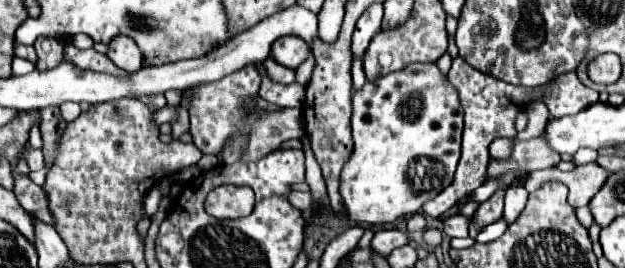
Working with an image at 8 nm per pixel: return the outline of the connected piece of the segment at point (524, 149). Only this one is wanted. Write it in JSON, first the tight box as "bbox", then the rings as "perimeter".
{"bbox":[487,135,561,177],"perimeter":[[[541,135],[537,139],[531,141],[519,141],[515,143],[513,155],[507,161],[497,161],[491,159],[489,163],[489,175],[487,177],[497,177],[501,173],[507,173],[511,169],[521,169],[521,171],[537,171],[537,169],[547,169],[547,167],[555,167],[561,161],[559,153],[555,153],[547,139]]]}

